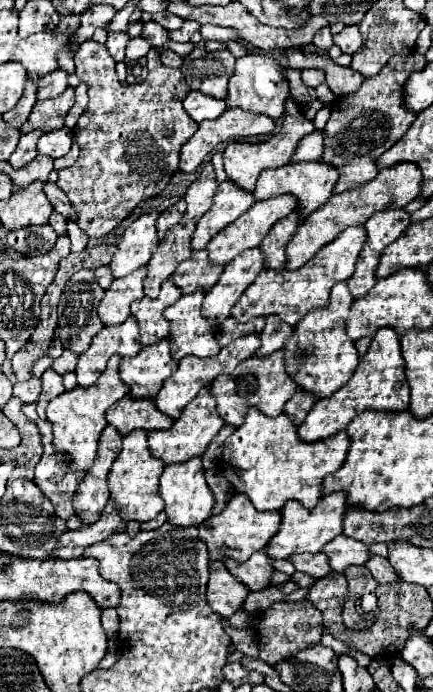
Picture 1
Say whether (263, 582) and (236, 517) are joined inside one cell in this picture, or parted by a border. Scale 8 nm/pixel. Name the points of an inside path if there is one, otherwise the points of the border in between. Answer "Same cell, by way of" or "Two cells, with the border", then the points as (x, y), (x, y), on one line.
Two cells, with the border (223, 561), (230, 559), (237, 563), (244, 563), (247, 562), (256, 552), (259, 552), (260, 550), (264, 551)

